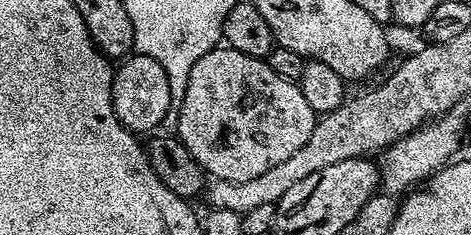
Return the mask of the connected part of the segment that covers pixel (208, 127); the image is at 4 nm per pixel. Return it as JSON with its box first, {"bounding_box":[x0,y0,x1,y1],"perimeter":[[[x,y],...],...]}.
{"bounding_box":[175,46,318,182],"perimeter":[[[218,46],[207,54],[203,54],[203,58],[199,58],[199,62],[195,62],[195,66],[191,66],[191,74],[187,78],[187,90],[183,94],[183,106],[179,106],[179,122],[175,135],[190,151],[191,156],[195,158],[195,162],[199,164],[203,172],[213,180],[247,182],[247,178],[256,178],[258,174],[271,170],[271,166],[276,166],[278,162],[284,162],[286,158],[291,158],[291,154],[295,154],[295,150],[299,150],[299,146],[303,146],[307,142],[307,138],[311,138],[311,130],[315,130],[317,117],[318,113],[311,110],[307,98],[303,98],[300,83],[287,78],[279,78],[279,74],[275,74],[275,70],[271,70],[268,62],[260,56],[248,56],[234,48]]]}

